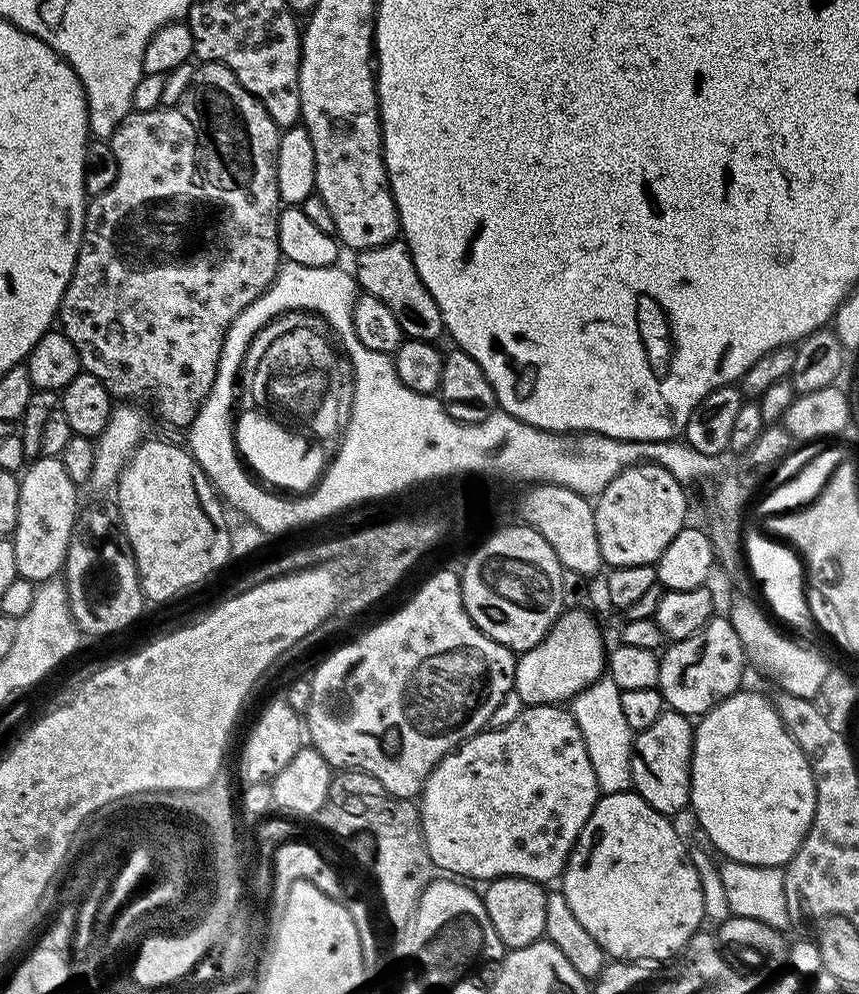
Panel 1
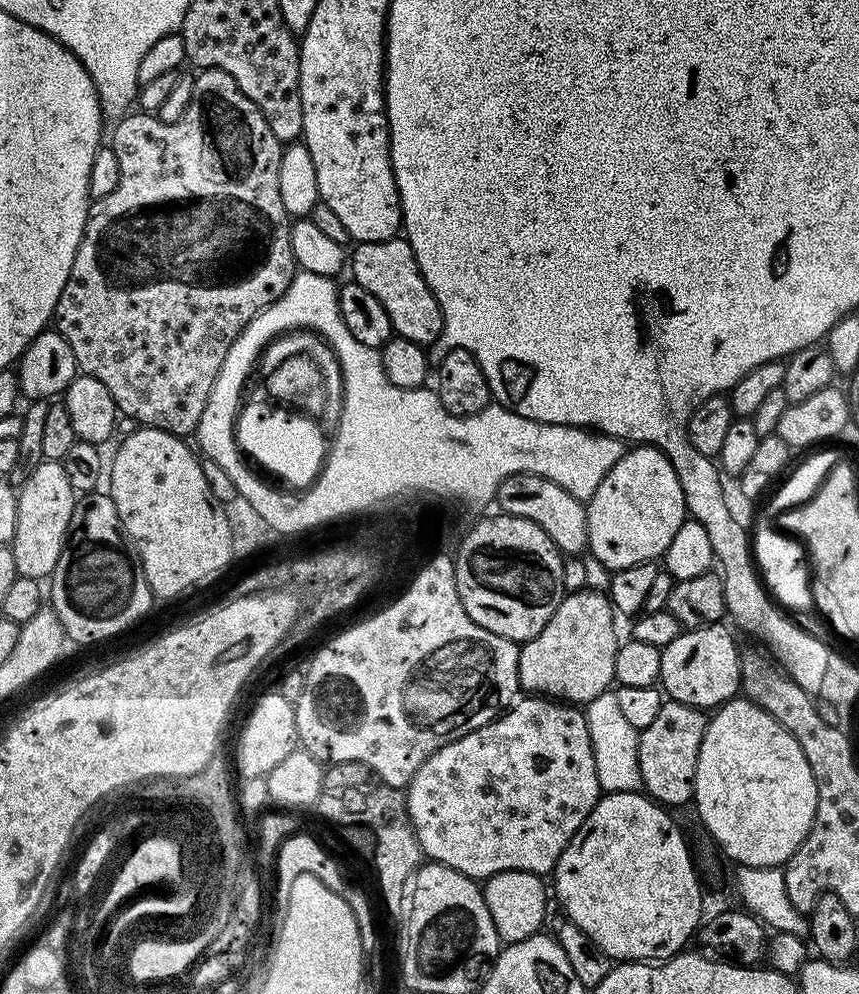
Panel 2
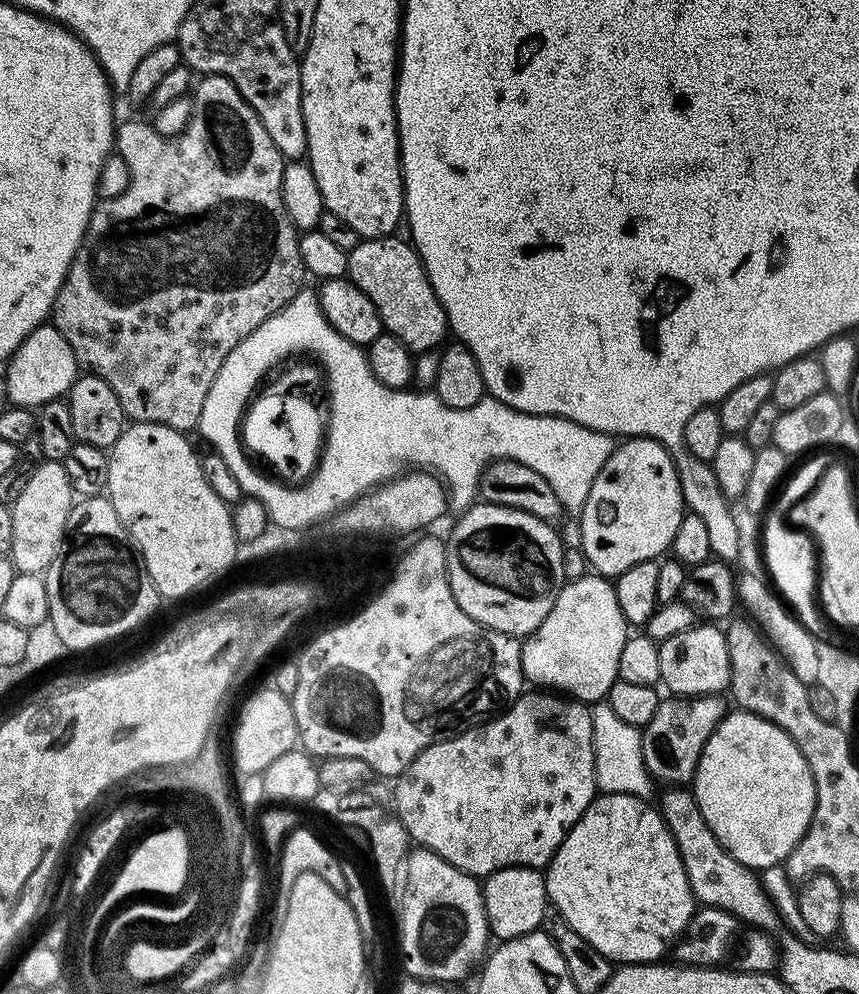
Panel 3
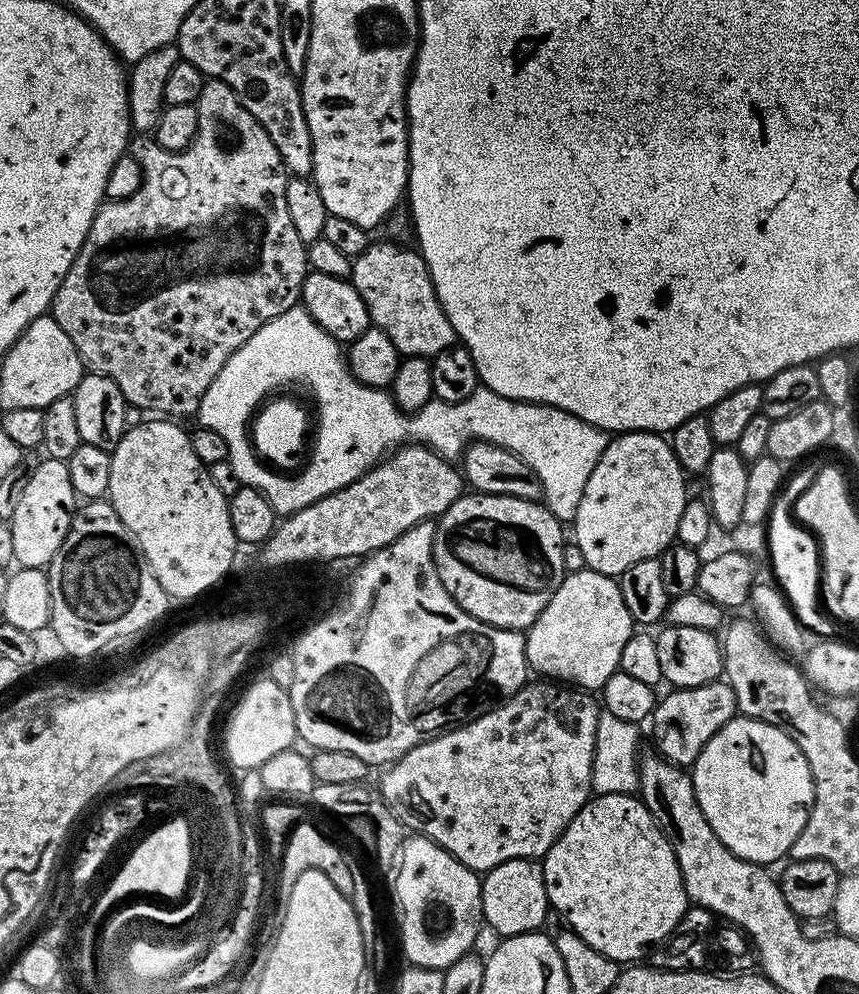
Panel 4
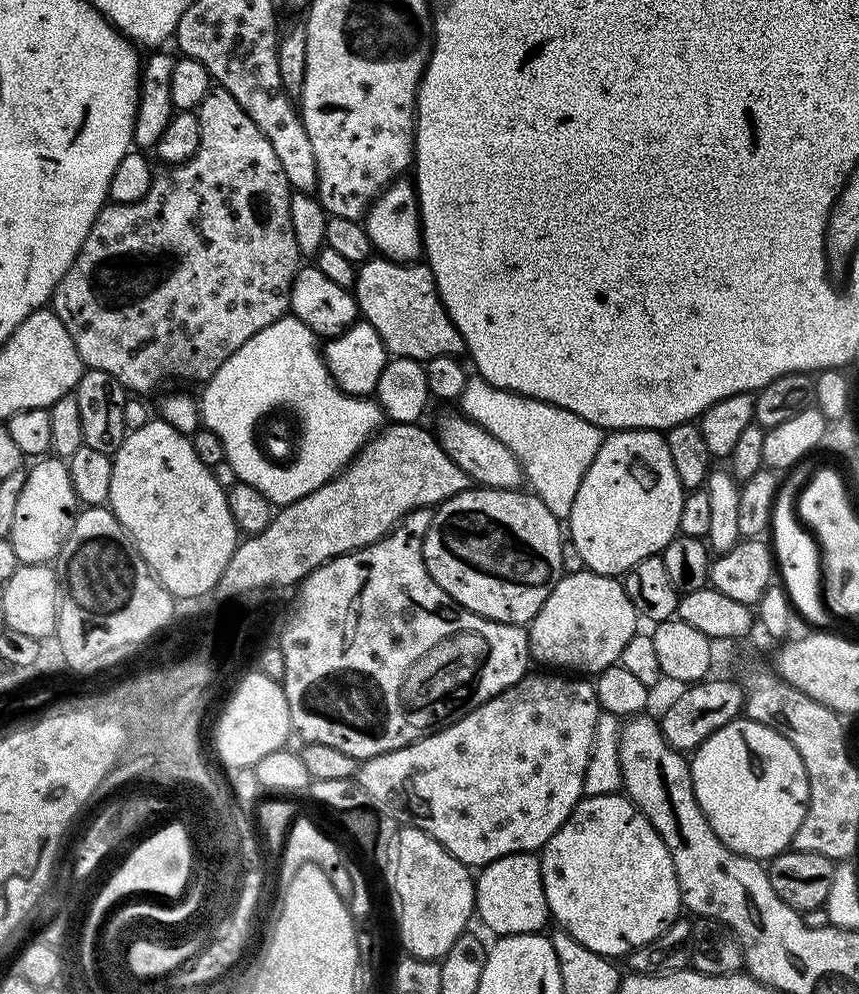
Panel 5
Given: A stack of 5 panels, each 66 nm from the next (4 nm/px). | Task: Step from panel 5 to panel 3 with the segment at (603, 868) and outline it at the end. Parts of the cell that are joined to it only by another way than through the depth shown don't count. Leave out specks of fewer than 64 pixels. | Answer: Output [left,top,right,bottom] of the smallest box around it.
[544,794,698,966]

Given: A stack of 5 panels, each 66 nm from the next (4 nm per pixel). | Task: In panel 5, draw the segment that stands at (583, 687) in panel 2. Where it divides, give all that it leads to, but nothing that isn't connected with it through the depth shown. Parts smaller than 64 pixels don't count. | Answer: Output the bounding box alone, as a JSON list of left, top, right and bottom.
[527,570,638,674]

